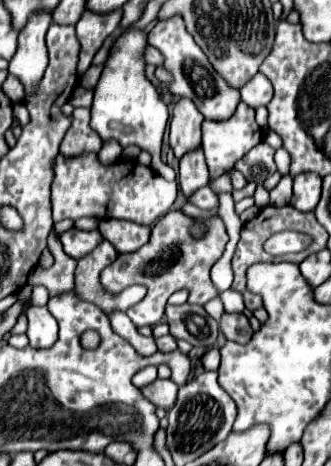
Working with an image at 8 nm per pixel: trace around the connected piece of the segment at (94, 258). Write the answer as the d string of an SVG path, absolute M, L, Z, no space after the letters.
M102 240L98 244L98 248L94 248L94 252L90 252L88 256L80 258L80 262L76 266L74 294L86 302L100 306L106 314L112 310L128 310L146 294L144 286L128 288L126 292L122 292L118 296L104 292L98 276L112 260L116 260L116 256L118 256L118 252L114 250L114 246L108 240Z

